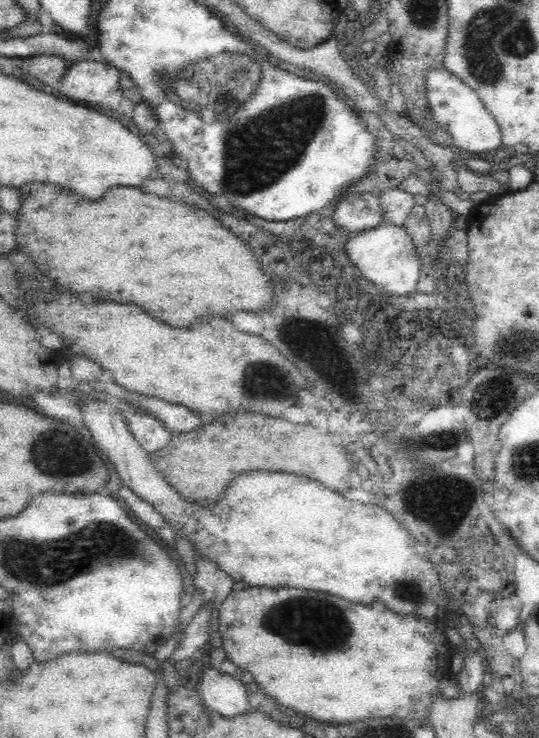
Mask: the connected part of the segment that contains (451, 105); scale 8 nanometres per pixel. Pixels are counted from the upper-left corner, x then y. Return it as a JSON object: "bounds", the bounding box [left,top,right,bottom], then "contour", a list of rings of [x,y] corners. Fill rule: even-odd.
{"bounds":[423,67,502,154],"contour":[[[430,67],[423,80],[427,106],[440,129],[444,129],[452,137],[453,148],[460,151],[480,154],[492,152],[500,146],[502,140],[500,128],[492,114],[483,105],[477,92],[470,88],[462,79],[441,67]]]}

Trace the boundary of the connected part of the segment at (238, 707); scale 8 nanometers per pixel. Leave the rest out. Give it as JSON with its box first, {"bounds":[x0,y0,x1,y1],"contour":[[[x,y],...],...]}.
{"bounds":[196,664,248,718],"contour":[[[209,664],[204,668],[196,691],[206,706],[224,718],[234,718],[248,713],[248,691],[244,683],[234,676],[216,671]]]}

